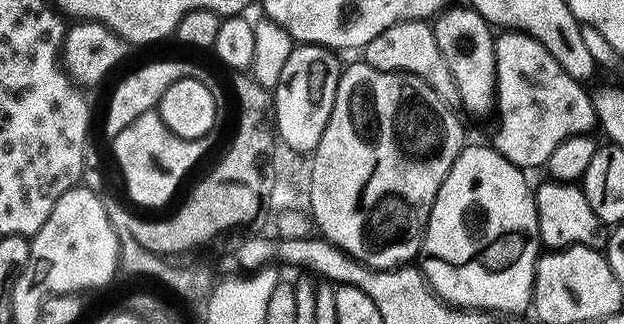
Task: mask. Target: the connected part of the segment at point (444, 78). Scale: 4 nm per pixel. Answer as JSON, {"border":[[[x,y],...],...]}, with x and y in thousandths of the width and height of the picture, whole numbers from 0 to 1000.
{"border":[[[652,68],[630,80],[583,148],[582,182],[593,207],[607,213],[609,222],[633,222],[671,238],[716,321],[732,324],[739,315],[732,256],[704,151],[696,86],[686,68]]]}

